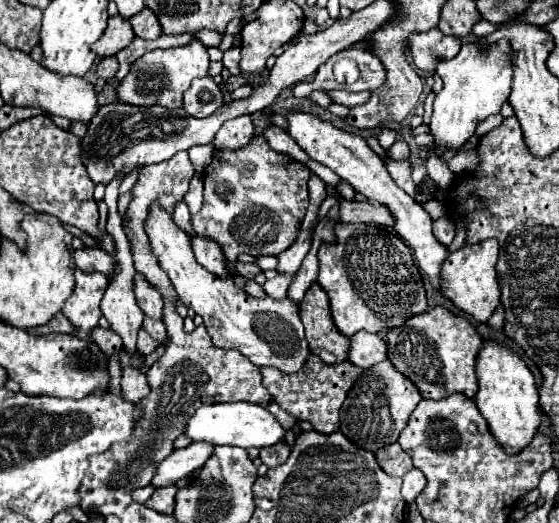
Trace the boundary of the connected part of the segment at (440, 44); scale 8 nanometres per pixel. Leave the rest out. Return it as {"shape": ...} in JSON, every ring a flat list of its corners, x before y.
{"shape":[[433,28,427,32,417,32,407,38,413,62,421,70,435,70,437,62,451,60,459,54,461,42,455,36,447,36]]}

